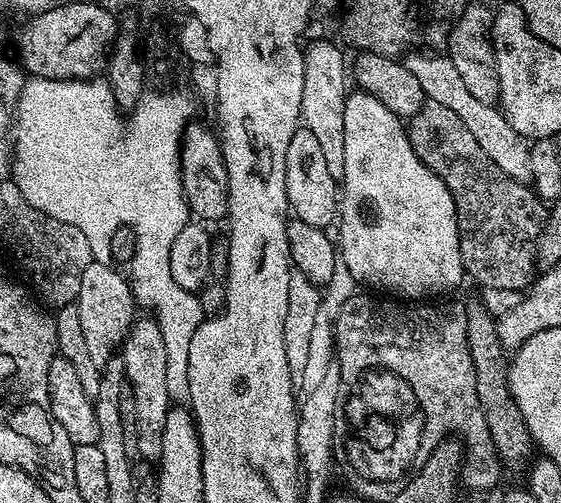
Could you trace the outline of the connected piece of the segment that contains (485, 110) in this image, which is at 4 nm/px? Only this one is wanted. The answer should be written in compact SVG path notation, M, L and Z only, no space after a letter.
M427 53L408 54L405 62L409 73L413 73L413 77L417 77L417 81L421 81L424 96L430 102L445 105L445 109L453 109L453 113L457 113L457 117L461 117L461 121L465 121L465 129L469 129L469 133L473 133L477 145L481 145L481 149L485 149L485 157L489 157L489 161L493 161L493 165L497 165L503 173L519 182L528 182L531 177L529 141L513 129L498 106L485 101L477 101L477 97L473 97L473 93L469 93L463 78L458 75L457 69L453 66L451 58L443 53L435 53L432 54L435 56L430 59L429 56L423 54Z

